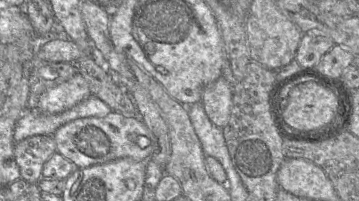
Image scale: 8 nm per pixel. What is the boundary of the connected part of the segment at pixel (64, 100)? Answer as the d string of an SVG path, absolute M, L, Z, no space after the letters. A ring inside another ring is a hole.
M79 73L68 81L44 92L38 103L38 111L46 114L64 112L92 94L85 78Z

